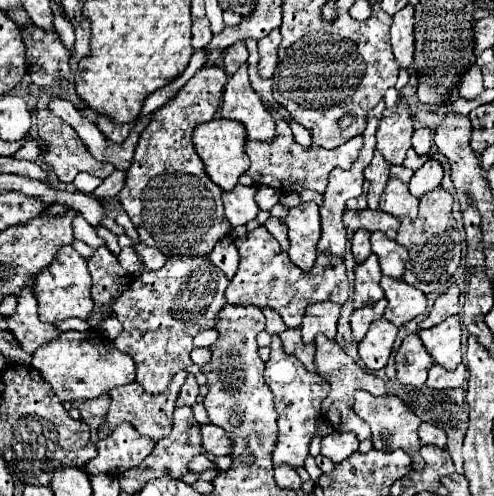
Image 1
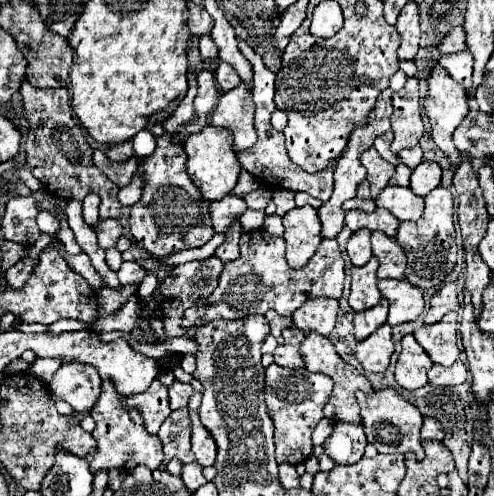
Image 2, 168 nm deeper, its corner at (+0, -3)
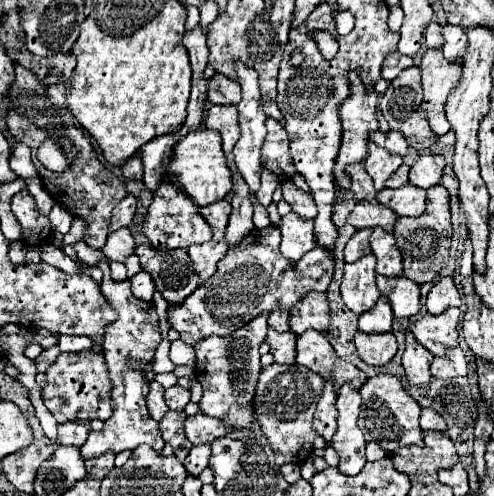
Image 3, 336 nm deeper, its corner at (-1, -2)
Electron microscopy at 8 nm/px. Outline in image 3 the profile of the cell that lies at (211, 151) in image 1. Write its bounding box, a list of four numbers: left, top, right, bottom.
[167,127,233,207]

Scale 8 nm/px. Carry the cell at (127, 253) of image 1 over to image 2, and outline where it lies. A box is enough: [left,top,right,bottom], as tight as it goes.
[118,262,146,286]

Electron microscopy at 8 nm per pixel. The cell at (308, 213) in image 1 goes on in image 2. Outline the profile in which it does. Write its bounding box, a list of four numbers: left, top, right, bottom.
[284,206,322,268]

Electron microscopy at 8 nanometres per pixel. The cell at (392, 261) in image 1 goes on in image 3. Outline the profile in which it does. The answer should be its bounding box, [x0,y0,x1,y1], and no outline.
[371,227,403,277]

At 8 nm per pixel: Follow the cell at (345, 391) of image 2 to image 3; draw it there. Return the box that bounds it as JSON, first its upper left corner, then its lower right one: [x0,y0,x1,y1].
[297,329,367,393]

